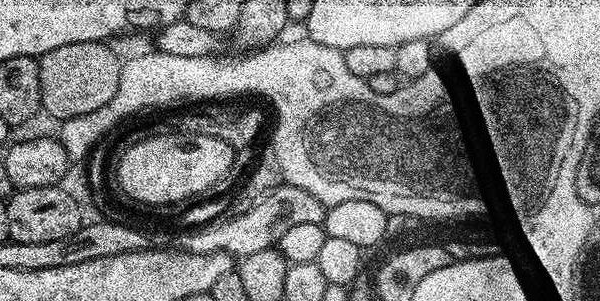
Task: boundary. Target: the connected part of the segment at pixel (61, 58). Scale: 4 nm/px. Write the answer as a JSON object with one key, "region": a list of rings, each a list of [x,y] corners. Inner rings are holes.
{"region":[[[106,41],[64,43],[64,47],[56,47],[56,51],[48,51],[37,58],[43,114],[55,117],[55,122],[61,123],[100,111],[100,107],[104,107],[104,103],[116,95],[122,61],[108,46]]]}

